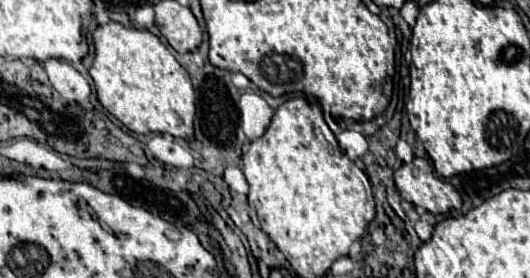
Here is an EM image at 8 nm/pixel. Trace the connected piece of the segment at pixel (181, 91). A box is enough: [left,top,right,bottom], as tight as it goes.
[89,22,195,138]

